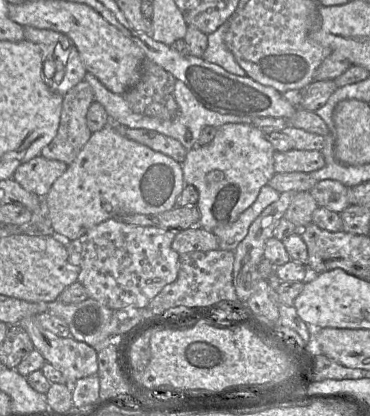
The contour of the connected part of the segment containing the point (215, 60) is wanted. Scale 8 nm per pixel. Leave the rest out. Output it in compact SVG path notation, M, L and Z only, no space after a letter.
M231 19L223 23L216 31L207 35L207 48L202 59L209 63L217 64L229 73L246 76L246 72L236 61L232 52L225 44L225 35L228 32Z

